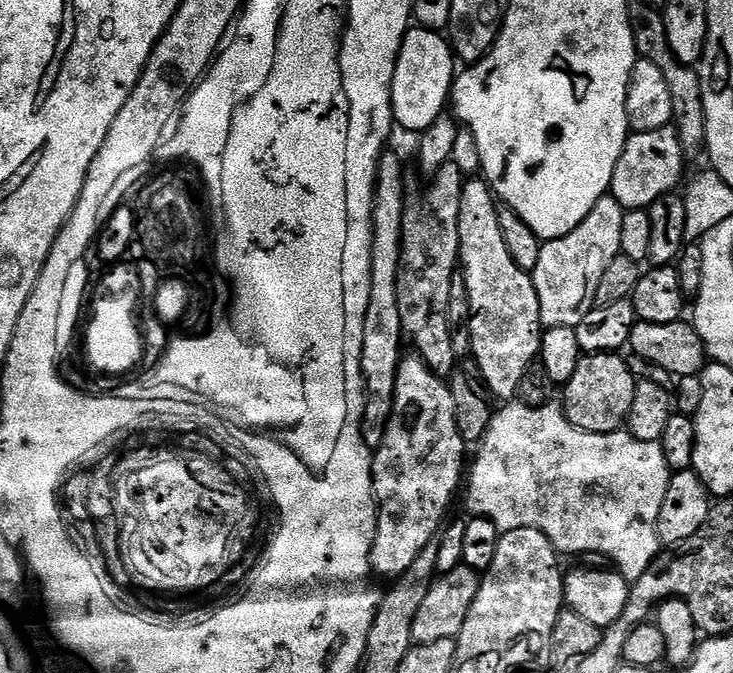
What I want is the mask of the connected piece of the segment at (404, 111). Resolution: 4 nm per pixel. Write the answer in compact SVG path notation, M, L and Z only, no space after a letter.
M419 26L409 27L403 38L403 45L400 47L399 58L392 79L393 121L399 127L401 124L406 131L419 134L426 131L434 121L441 119L440 100L444 100L448 96L448 87L454 80L454 66L456 66L456 59L451 43L439 31Z

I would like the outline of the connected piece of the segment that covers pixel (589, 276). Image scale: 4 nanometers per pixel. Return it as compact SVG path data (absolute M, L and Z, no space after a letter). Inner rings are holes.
M611 194L603 196L586 214L586 218L570 234L566 234L557 240L549 240L540 249L540 257L535 268L531 269L532 285L536 288L538 302L540 303L540 323L545 329L566 326L576 328L586 314L590 314L592 308L597 307L596 295L598 294L598 281L606 271L606 266L614 262L614 258L620 255L622 246L622 218L625 209L615 200Z

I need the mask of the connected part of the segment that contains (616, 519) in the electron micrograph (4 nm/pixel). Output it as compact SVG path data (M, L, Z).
M508 402L504 408L493 415L487 434L483 440L479 441L480 453L476 456L476 461L471 461L469 472L466 476L466 488L468 484L468 508L472 511L473 517L481 516L494 526L499 528L501 533L518 530L519 527L533 527L540 530L553 544L557 553L576 552L601 552L611 558L613 565L618 569L625 580L631 582L642 578L646 570L656 561L656 557L662 551L662 545L658 538L656 529L656 519L658 510L662 510L662 498L666 498L666 486L670 479L670 469L666 462L666 454L662 454L662 446L658 442L642 442L634 438L627 430L618 432L607 432L597 434L597 432L583 432L580 428L575 428L573 424L564 417L563 411L559 407L545 406L543 408L529 408L521 402Z

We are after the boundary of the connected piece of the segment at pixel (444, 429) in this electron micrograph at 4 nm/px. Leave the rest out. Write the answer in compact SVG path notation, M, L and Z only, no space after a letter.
M405 355L401 359L394 386L394 406L390 422L372 458L370 483L372 491L376 493L376 533L372 543L372 571L377 577L380 575L395 578L410 570L414 558L418 558L420 551L437 539L445 523L444 515L456 496L456 487L459 484L461 487L462 477L466 472L464 448L466 441L458 434L451 387L430 370L430 366L421 356Z

